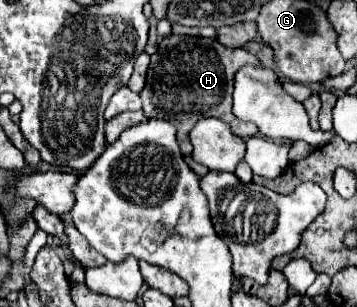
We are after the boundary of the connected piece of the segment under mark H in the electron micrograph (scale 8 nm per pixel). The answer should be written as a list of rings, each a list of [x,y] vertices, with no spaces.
[[[170,34],[162,38],[156,54],[152,54],[146,86],[140,94],[142,110],[148,118],[162,118],[178,128],[178,144],[182,154],[192,152],[188,134],[194,124],[204,118],[224,120],[232,126],[236,136],[256,136],[258,128],[254,128],[254,124],[242,122],[232,114],[234,74],[244,64],[258,64],[258,58],[244,48],[224,48],[216,38]]]

